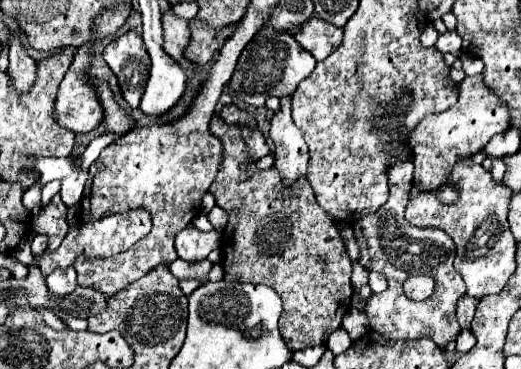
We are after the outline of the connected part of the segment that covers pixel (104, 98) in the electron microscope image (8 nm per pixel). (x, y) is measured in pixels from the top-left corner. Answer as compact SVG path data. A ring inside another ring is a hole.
M91 78L91 86L97 90L97 96L99 96L99 102L103 108L103 124L105 124L103 134L115 134L121 138L131 128L135 128L135 120L117 104L107 82L103 82L99 78Z

